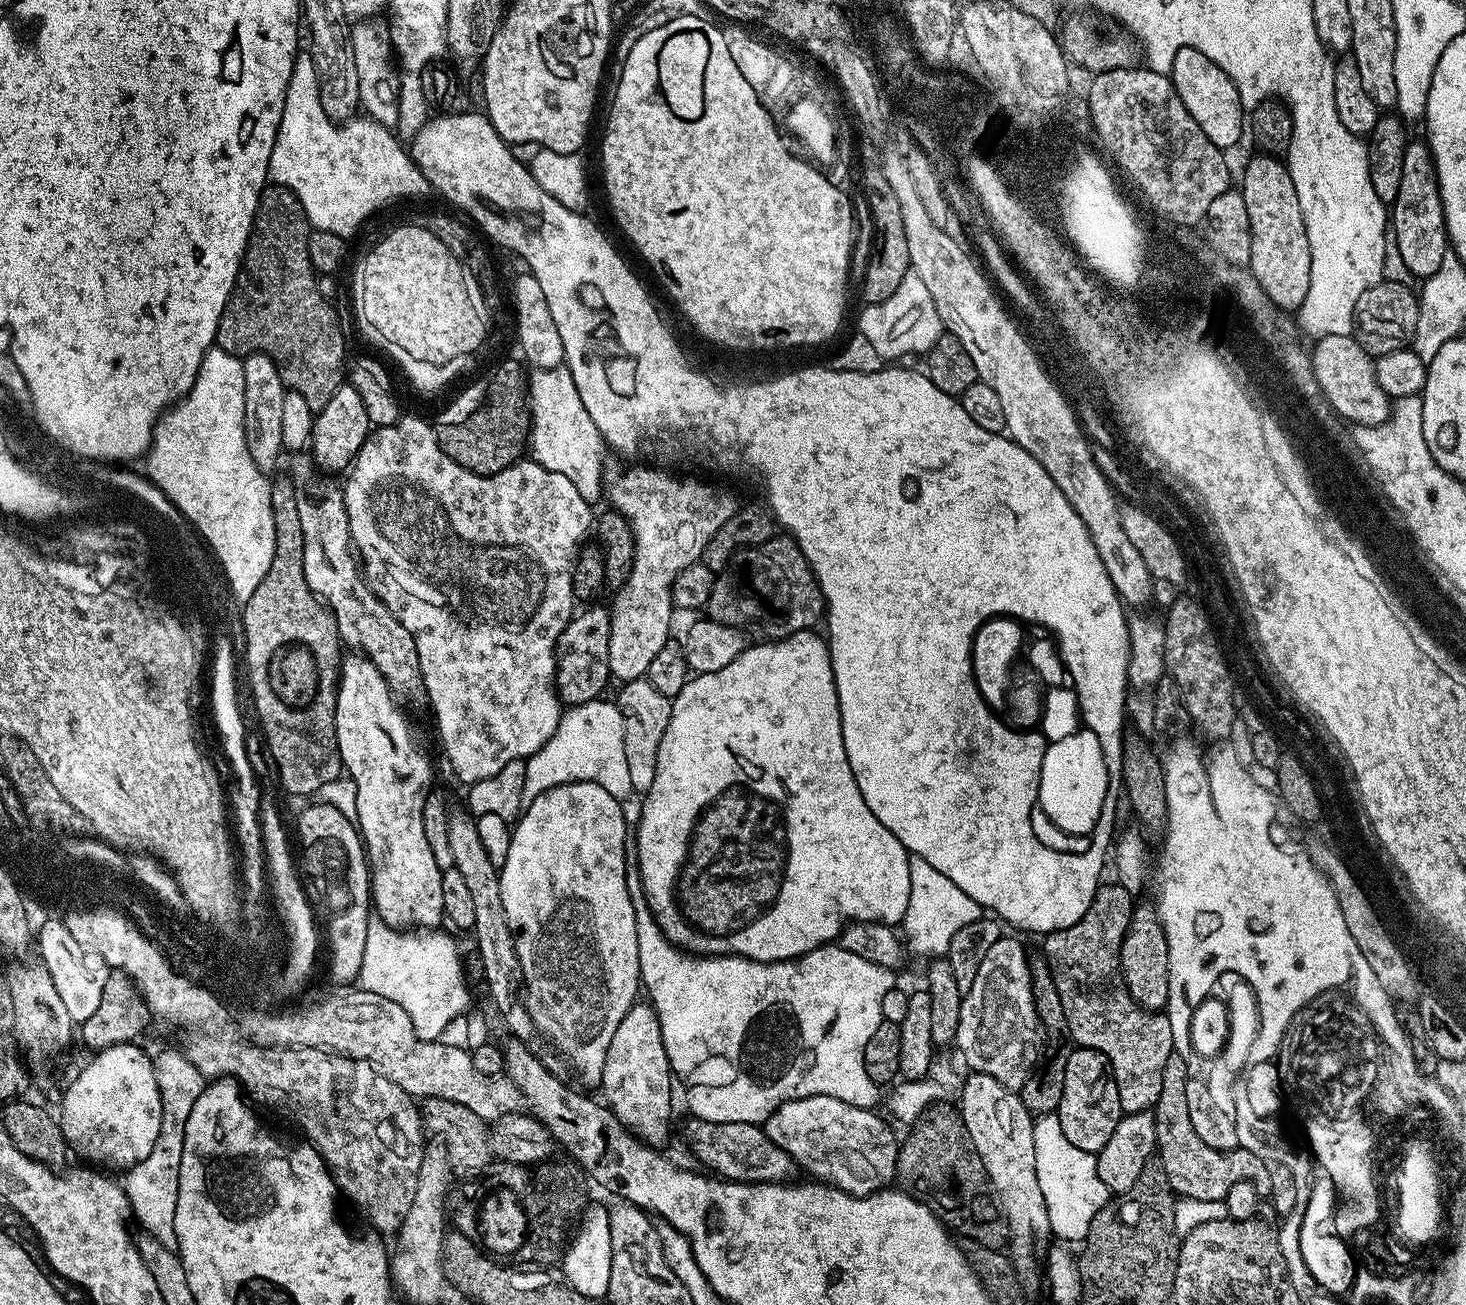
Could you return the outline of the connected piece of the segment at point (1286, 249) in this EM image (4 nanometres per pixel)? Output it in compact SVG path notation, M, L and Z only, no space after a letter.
M1256 154L1256 157L1249 162L1248 169L1244 172L1244 185L1239 185L1238 190L1246 202L1246 214L1250 214L1250 234L1252 235L1252 241L1250 242L1250 262L1247 267L1251 269L1254 278L1266 290L1270 301L1274 303L1277 309L1292 308L1292 310L1298 310L1302 306L1302 302L1306 302L1306 290L1310 290L1310 242L1306 238L1306 222L1302 218L1302 210L1298 206L1298 190L1294 190L1294 178L1290 178L1287 163L1278 156Z

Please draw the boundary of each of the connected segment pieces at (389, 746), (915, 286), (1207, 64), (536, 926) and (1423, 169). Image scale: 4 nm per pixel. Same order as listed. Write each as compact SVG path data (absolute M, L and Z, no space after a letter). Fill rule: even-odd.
M363 654L348 655L343 657L340 665L340 678L336 690L336 741L338 742L343 771L356 783L355 823L358 825L360 839L364 841L366 859L369 865L371 865L370 900L374 905L375 915L383 920L384 923L389 924L391 928L399 928L401 930L436 930L441 927L442 921L445 919L444 907L442 906L442 870L438 866L438 862L434 862L434 854L430 851L429 844L426 843L426 830L422 827L422 810L424 809L426 798L430 794L431 788L428 787L432 784L432 764L428 761L427 754L420 749L420 744L416 741L416 736L412 733L412 728L408 725L407 718L404 717L403 710L405 711L405 709L398 703L397 697L392 695L386 678L380 673L378 666L374 666L374 662L370 662L367 656Z
M911 270L886 302L861 309L858 332L871 341L886 362L896 362L900 355L915 351L927 354L942 331L938 310L934 306L934 298L930 298L930 290L926 290L926 282L922 282L922 278ZM912 336L916 336L916 340L912 340Z
M1180 48L1178 54L1174 54L1174 62L1170 73L1172 85L1178 90L1178 98L1190 110L1190 118L1202 126L1202 134L1214 142L1222 150L1229 150L1240 140L1240 135L1246 132L1246 109L1238 98L1238 90L1234 82L1229 78L1214 61L1206 58L1193 48Z
M578 781L573 784L554 786L534 798L530 808L521 811L512 828L510 854L506 854L506 862L498 869L500 885L502 886L502 907L506 910L506 922L516 937L518 962L522 966L524 983L522 985L522 999L528 1008L530 1018L534 1022L537 1033L541 1037L552 1040L557 1053L565 1061L572 1063L572 1068L593 1086L599 1085L602 1070L606 1066L606 1050L610 1050L610 1042L614 1038L614 1030L618 1030L618 1022L626 1018L626 1010L637 1003L636 991L641 991L640 963L638 962L638 908L630 898L628 889L628 874L630 860L624 857L624 843L630 840L630 827L623 817L622 806L609 791L594 782Z
M1409 143L1406 158L1402 158L1402 183L1398 198L1390 205L1390 231L1398 238L1398 250L1413 277L1427 278L1442 266L1442 258L1450 250L1448 228L1444 224L1444 207L1432 165L1432 151L1427 143Z

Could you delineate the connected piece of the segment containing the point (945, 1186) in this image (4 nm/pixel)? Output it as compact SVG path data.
M937 1102L924 1109L923 1115L911 1125L908 1137L903 1137L896 1163L896 1180L908 1195L928 1205L953 1233L978 1242L987 1248L1003 1249L1009 1243L1008 1215L996 1188L986 1174L986 1166L970 1138L959 1111L945 1102Z

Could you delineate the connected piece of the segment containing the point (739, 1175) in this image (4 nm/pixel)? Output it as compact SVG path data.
M688 1118L684 1124L688 1148L704 1164L709 1164L717 1177L749 1184L779 1184L794 1171L790 1154L764 1133L763 1127L746 1122L706 1122Z

